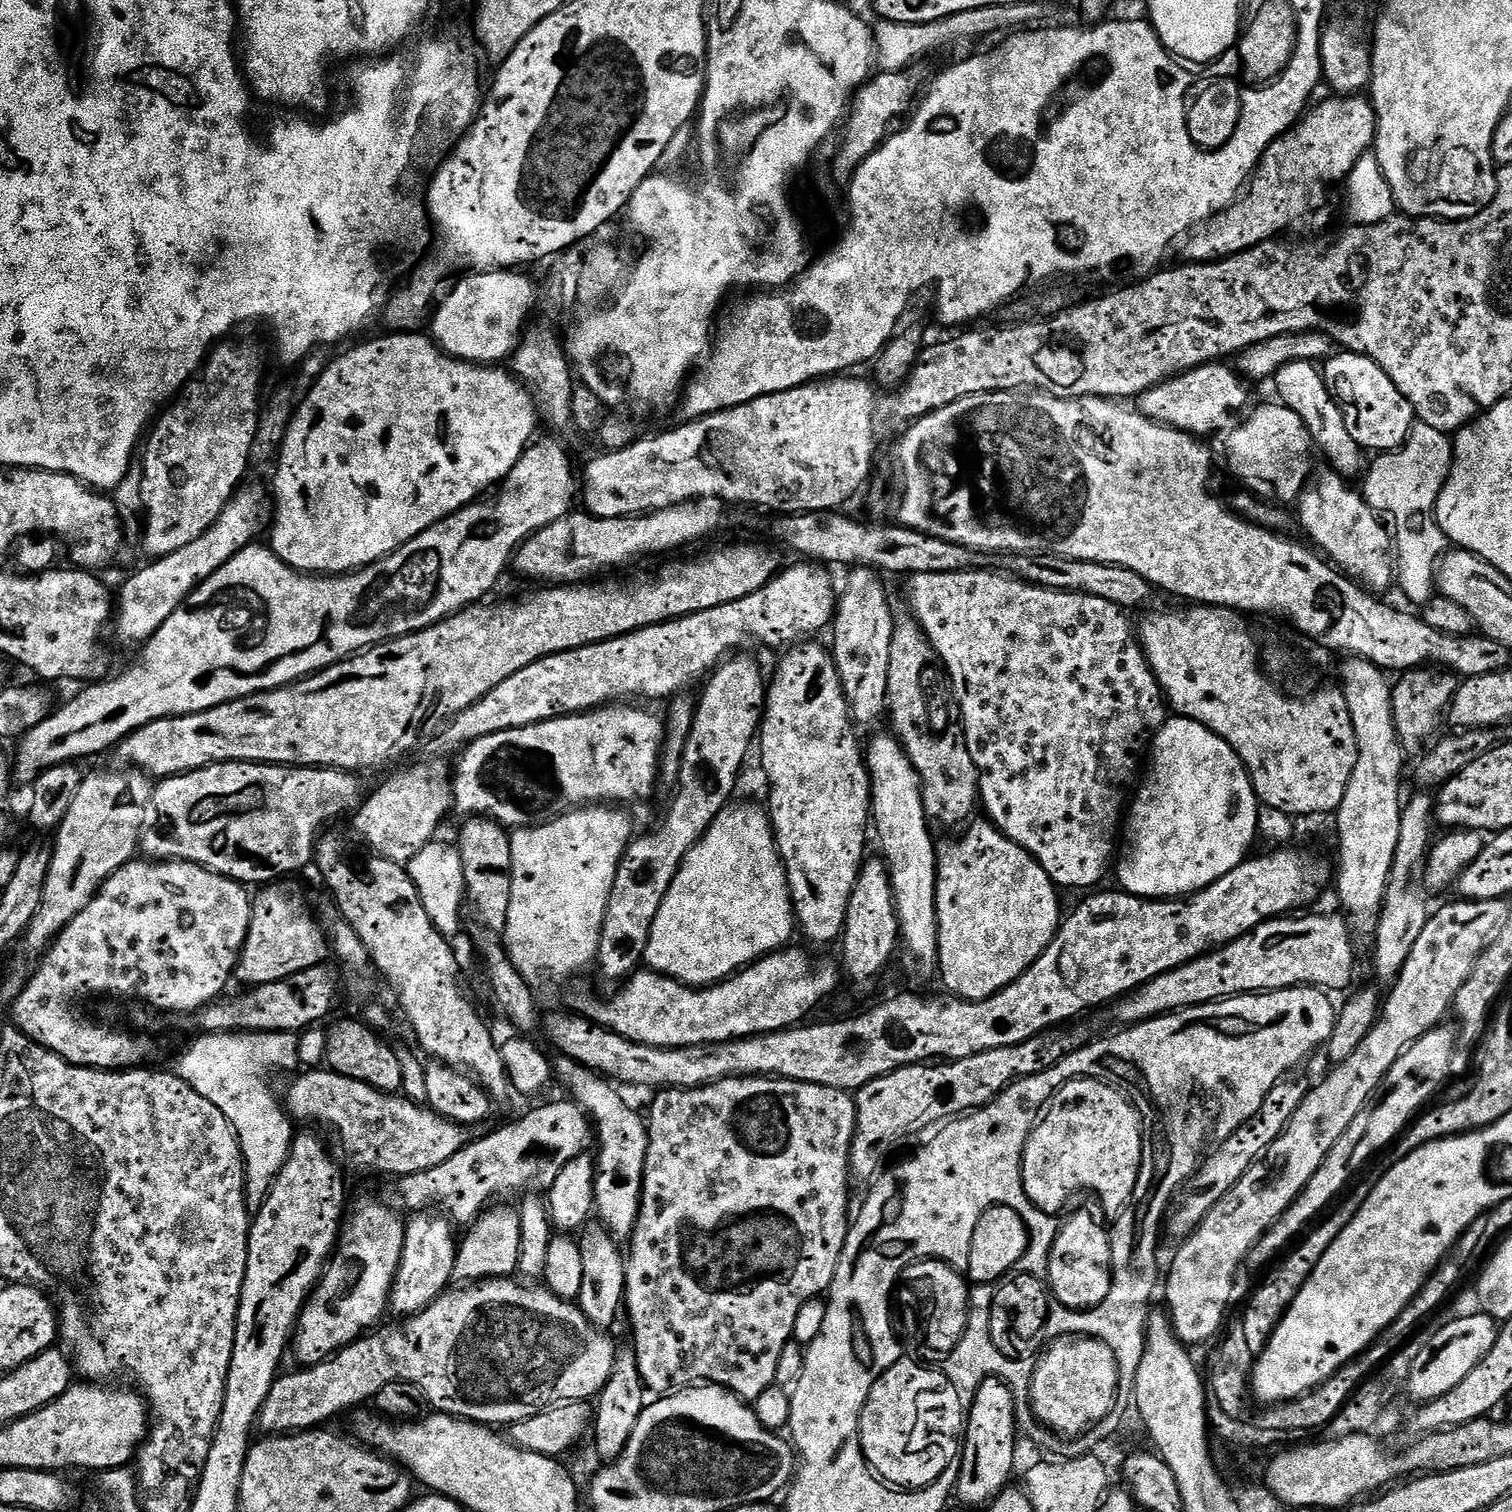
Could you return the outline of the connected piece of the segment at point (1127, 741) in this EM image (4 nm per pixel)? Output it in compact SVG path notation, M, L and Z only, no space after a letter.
M1000 570L984 571L915 573L908 584L911 615L916 617L916 621L928 635L933 653L944 663L944 668L952 679L952 688L956 691L957 702L960 703L960 716L964 719L962 735L970 750L970 758L974 758L974 766L980 771L978 800L982 808L988 811L987 819L996 825L1002 835L1025 848L1061 889L1095 889L1099 885L1096 883L1103 878L1108 863L1110 868L1117 855L1118 837L1121 835L1122 821L1126 816L1130 789L1141 771L1142 761L1153 735L1164 725L1166 719L1165 697L1161 693L1156 675L1148 665L1139 639L1134 635L1133 621L1132 624L1128 621L1129 613L1125 609L1114 602L1106 602L1106 598L1094 598L1081 592L1063 592L1037 584L1027 584L1025 580L1018 580Z

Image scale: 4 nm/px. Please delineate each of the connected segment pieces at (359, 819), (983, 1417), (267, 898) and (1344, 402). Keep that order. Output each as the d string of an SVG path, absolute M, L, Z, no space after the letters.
M428 760L390 777L369 796L367 793L366 799L355 809L357 834L372 847L375 855L407 865L425 846L433 843L435 836L432 835L439 830L448 810L453 809L452 778L450 764L444 760Z
M999 1375L988 1376L978 1386L974 1394L973 1404L966 1408L966 1423L964 1425L962 1447L959 1451L958 1471L956 1472L955 1499L960 1499L968 1508L980 1508L992 1503L999 1492L1009 1485L1012 1476L1012 1467L1016 1464L1016 1431L1015 1398L1012 1389L1008 1388Z
M272 882L261 887L252 900L252 921L244 949L240 952L240 965L234 976L244 986L269 984L285 980L316 964L325 963L330 956L330 944L325 929L308 913L308 904L296 884Z
M1340 350L1323 361L1322 375L1333 400L1344 415L1346 430L1350 430L1360 449L1392 454L1405 447L1408 432L1410 436L1414 428L1414 413L1380 366L1362 354Z

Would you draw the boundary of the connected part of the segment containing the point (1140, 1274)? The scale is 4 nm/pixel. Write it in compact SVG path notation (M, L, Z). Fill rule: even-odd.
M1130 1210L1119 1213L1113 1221L1110 1232L1112 1252L1112 1285L1105 1301L1085 1311L1059 1309L1049 1315L1041 1337L1048 1342L1059 1339L1089 1336L1100 1340L1110 1348L1118 1366L1119 1382L1116 1387L1116 1400L1105 1419L1102 1419L1077 1439L1061 1439L1061 1457L1076 1459L1082 1456L1099 1455L1104 1444L1122 1434L1130 1434L1141 1429L1141 1411L1138 1410L1134 1386L1138 1378L1138 1362L1142 1360L1144 1349L1144 1327L1148 1324L1148 1313L1153 1307L1152 1295L1157 1295L1156 1260L1152 1257L1152 1248L1142 1240L1138 1228L1139 1219Z

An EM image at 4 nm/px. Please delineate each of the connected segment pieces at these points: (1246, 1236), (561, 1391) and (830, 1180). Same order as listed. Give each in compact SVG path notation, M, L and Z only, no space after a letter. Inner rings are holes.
M1456 898L1453 904L1444 904L1440 909L1429 915L1428 921L1414 942L1409 957L1400 970L1400 976L1387 989L1388 1001L1383 1001L1379 1009L1379 1019L1369 1033L1362 1038L1350 1058L1331 1069L1328 1080L1320 1085L1309 1087L1302 1106L1296 1108L1296 1113L1284 1132L1276 1139L1263 1156L1252 1164L1237 1184L1222 1197L1220 1201L1206 1214L1203 1221L1193 1230L1192 1234L1183 1241L1172 1260L1172 1269L1168 1272L1168 1285L1163 1285L1162 1296L1168 1299L1166 1311L1172 1321L1172 1329L1176 1337L1186 1346L1200 1344L1208 1340L1220 1328L1224 1320L1224 1311L1232 1300L1232 1287L1235 1286L1236 1271L1244 1260L1251 1255L1252 1249L1268 1232L1268 1229L1284 1215L1284 1211L1300 1197L1300 1192L1314 1178L1318 1166L1326 1158L1326 1154L1342 1138L1342 1134L1354 1122L1359 1112L1363 1112L1366 1105L1373 1099L1372 1091L1379 1089L1384 1083L1384 1077L1398 1062L1398 1058L1410 1047L1415 1040L1420 1040L1430 1029L1437 1027L1444 1014L1453 1007L1456 995L1464 981L1468 979L1472 967L1476 965L1478 957L1484 953L1493 939L1494 933L1503 925L1506 909L1505 901L1498 900L1466 900Z
M497 1278L494 1280L482 1280L473 1283L471 1286L457 1287L457 1292L445 1290L430 1306L426 1306L422 1311L414 1316L409 1316L403 1321L404 1329L377 1327L371 1334L365 1334L352 1344L347 1344L341 1348L334 1356L320 1364L301 1367L301 1372L292 1372L289 1376L281 1375L272 1384L270 1394L262 1406L258 1417L259 1427L265 1428L268 1434L291 1434L293 1432L306 1432L319 1429L327 1420L335 1418L339 1412L344 1412L347 1408L356 1408L359 1404L371 1401L386 1386L395 1380L403 1380L406 1384L413 1384L422 1390L425 1401L432 1404L437 1413L445 1416L456 1416L459 1420L473 1420L475 1424L485 1426L500 1426L505 1424L511 1426L517 1424L519 1420L525 1420L531 1416L536 1416L539 1412L545 1412L547 1408L554 1408L558 1404L570 1404L573 1402L588 1402L599 1397L601 1390L608 1384L608 1379L612 1376L614 1362L618 1351L617 1345L612 1345L611 1335L605 1334L601 1329L595 1328L582 1314L582 1310L575 1304L562 1298L558 1298L544 1286L529 1286L516 1278Z
M731 1076L725 1080L719 1080L713 1084L704 1084L700 1088L665 1088L657 1091L652 1100L652 1109L646 1112L648 1125L648 1149L644 1162L644 1181L640 1191L640 1209L636 1225L630 1237L630 1243L626 1248L626 1263L624 1266L624 1308L626 1320L632 1323L632 1341L630 1347L636 1354L640 1378L644 1382L645 1389L652 1394L668 1394L673 1389L691 1388L701 1384L718 1384L721 1388L727 1388L745 1402L755 1402L762 1390L775 1385L775 1371L778 1360L782 1356L782 1350L792 1340L794 1321L798 1318L798 1310L806 1306L806 1302L823 1297L832 1287L832 1279L838 1270L840 1255L844 1249L844 1243L848 1241L850 1227L850 1212L848 1216L848 1184L850 1185L850 1165L852 1162L852 1139L856 1133L856 1102L852 1092L843 1092L841 1088L830 1086L818 1086L810 1082L798 1082L797 1080L781 1080L775 1076Z

